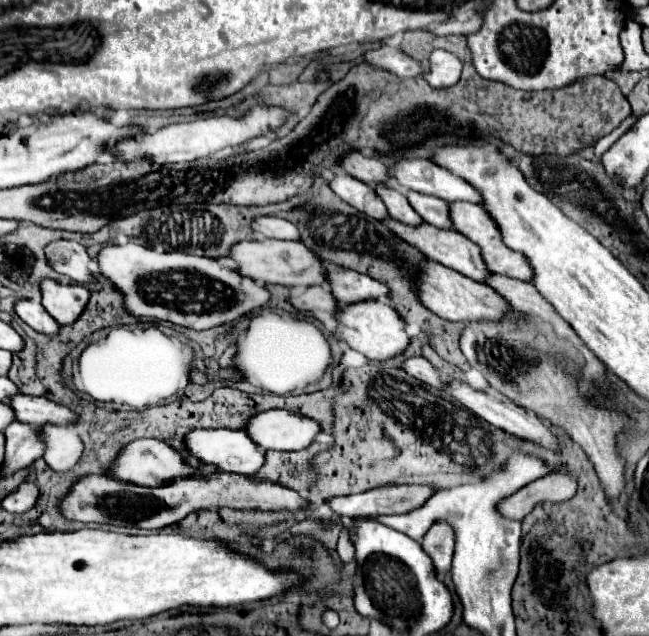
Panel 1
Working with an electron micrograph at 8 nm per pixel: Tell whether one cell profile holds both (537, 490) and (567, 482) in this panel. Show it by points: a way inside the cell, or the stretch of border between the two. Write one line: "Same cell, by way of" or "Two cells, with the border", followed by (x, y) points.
Same cell, by way of (552, 487)

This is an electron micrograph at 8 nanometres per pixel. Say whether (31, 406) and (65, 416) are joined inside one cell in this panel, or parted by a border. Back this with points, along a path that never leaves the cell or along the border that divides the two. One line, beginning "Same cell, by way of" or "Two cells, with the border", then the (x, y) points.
Same cell, by way of (48, 414)

